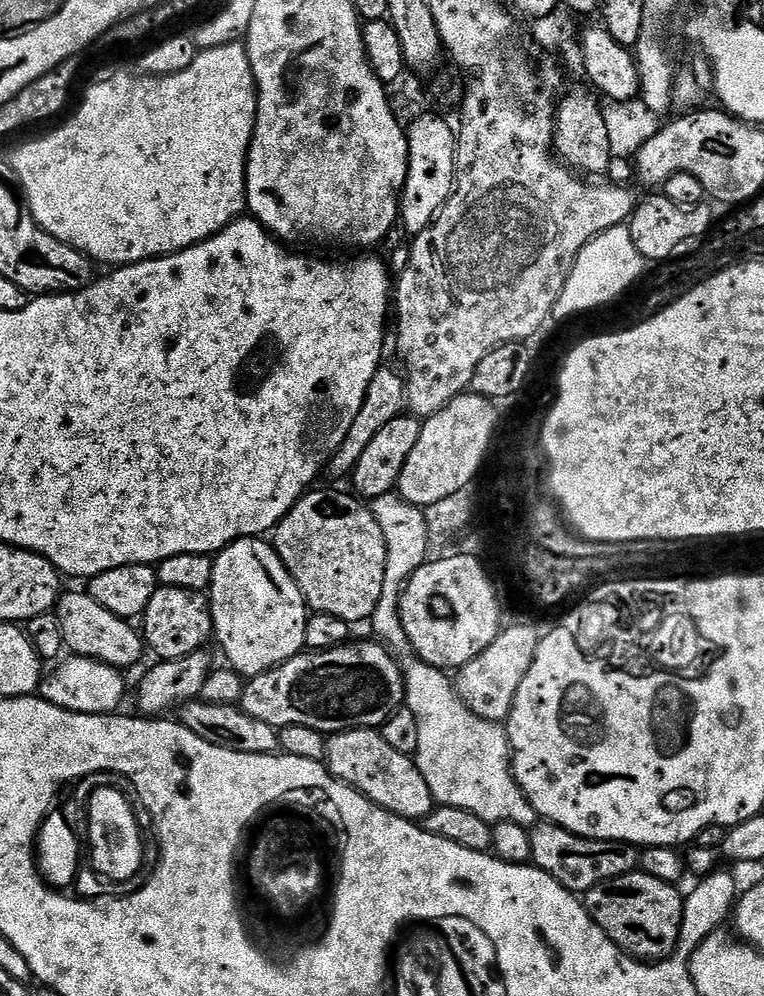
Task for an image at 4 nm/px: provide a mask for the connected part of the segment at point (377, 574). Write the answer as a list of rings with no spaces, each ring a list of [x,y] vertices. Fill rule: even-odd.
[[[309,491],[300,497],[300,501],[288,511],[280,523],[274,529],[274,547],[280,556],[282,562],[286,566],[286,570],[294,578],[294,582],[298,584],[298,589],[305,596],[305,602],[308,604],[312,612],[321,612],[322,614],[334,614],[334,618],[342,618],[349,622],[355,620],[367,621],[374,614],[374,606],[378,606],[378,598],[382,598],[382,578],[386,578],[386,540],[382,534],[382,528],[375,520],[371,507],[367,503],[361,502],[351,491],[348,492],[316,492]]]

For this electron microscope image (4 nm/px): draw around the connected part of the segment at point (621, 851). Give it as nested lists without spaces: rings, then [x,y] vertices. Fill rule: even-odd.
[[[540,822],[531,829],[531,863],[544,872],[549,872],[566,890],[583,894],[607,880],[618,878],[627,872],[637,871],[641,849],[635,844],[621,840],[591,840],[574,834],[557,824]]]

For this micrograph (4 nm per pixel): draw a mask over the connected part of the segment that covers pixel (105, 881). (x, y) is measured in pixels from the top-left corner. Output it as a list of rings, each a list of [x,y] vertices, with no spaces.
[[[104,776],[93,779],[86,790],[86,802],[89,804],[90,801],[96,800],[96,796],[100,796],[100,792],[116,792],[116,796],[120,796],[120,800],[124,800],[124,804],[132,807],[132,824],[136,824],[136,840],[140,840],[140,864],[136,864],[136,872],[132,872],[132,876],[108,876],[108,872],[104,872],[104,868],[100,868],[100,864],[96,864],[96,844],[86,844],[77,868],[79,895],[84,898],[128,896],[148,882],[152,873],[156,871],[156,865],[160,862],[160,845],[156,838],[156,829],[146,821],[145,813],[137,807],[138,797],[135,791],[121,783],[119,779]]]

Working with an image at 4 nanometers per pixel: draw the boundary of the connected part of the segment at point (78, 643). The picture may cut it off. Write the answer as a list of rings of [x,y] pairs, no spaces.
[[[65,591],[57,600],[54,615],[58,626],[62,626],[64,647],[71,655],[85,656],[112,668],[129,670],[146,653],[146,641],[139,631],[131,628],[132,624],[127,619],[118,617],[100,606],[87,591]]]

